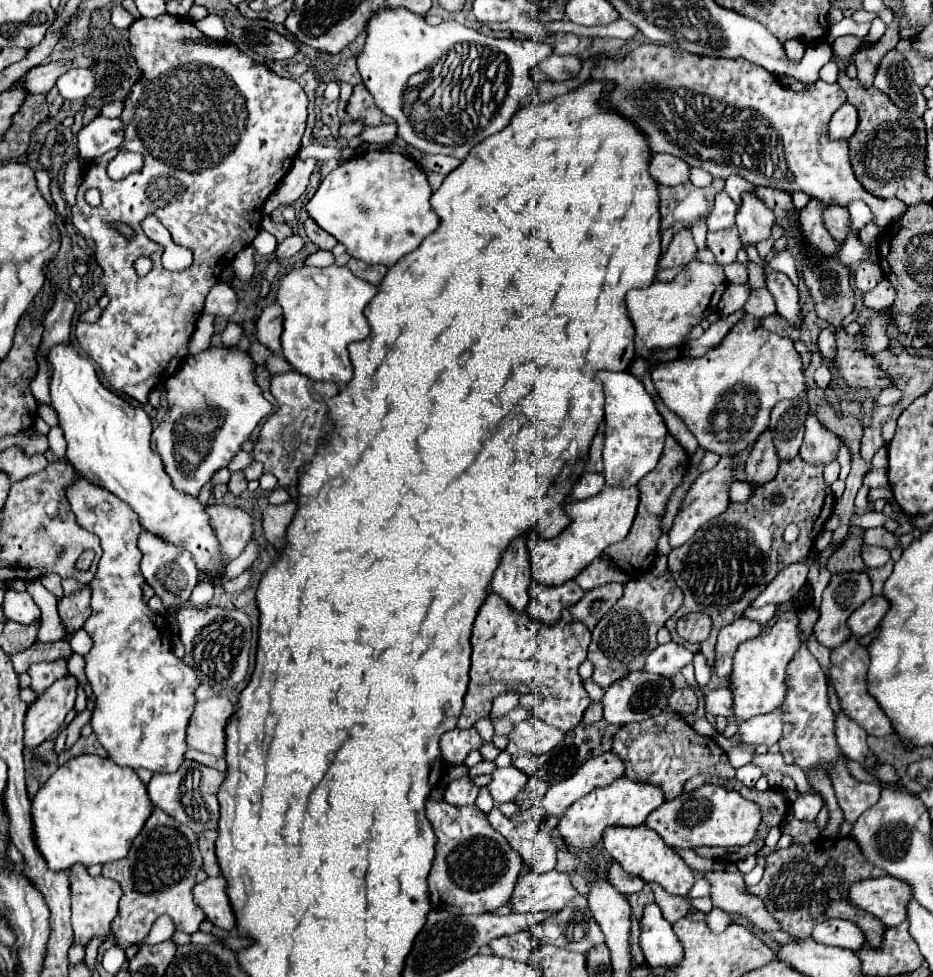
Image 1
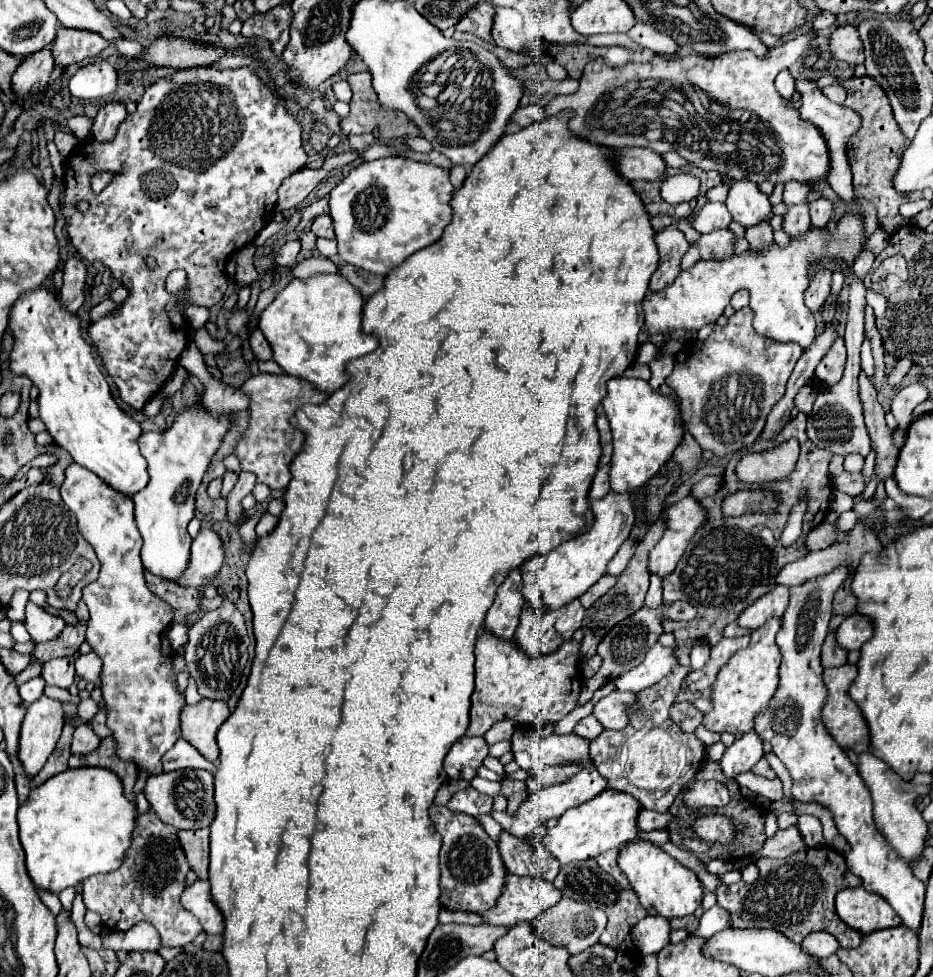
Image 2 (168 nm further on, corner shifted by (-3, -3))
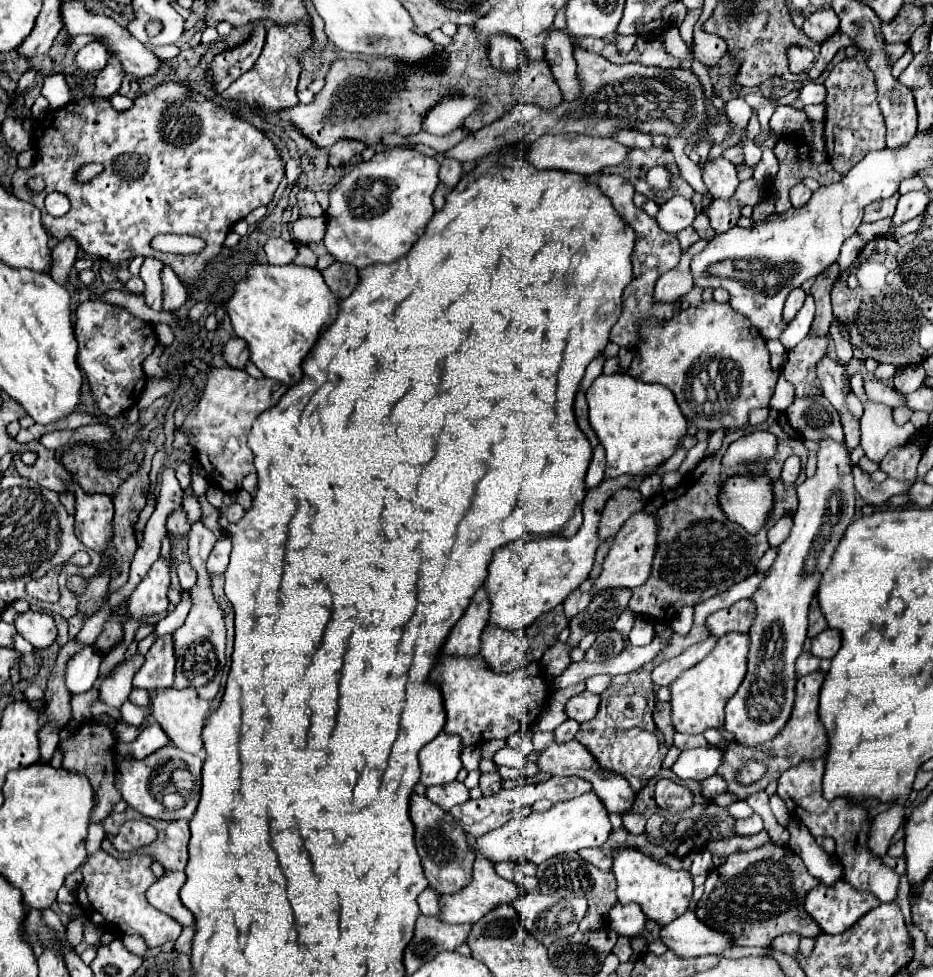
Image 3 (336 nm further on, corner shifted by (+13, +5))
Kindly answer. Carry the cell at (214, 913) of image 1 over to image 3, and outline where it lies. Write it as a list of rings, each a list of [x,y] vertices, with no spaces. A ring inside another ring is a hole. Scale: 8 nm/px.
[[[166,872],[148,888],[146,898],[154,908],[172,916],[182,926],[194,926],[194,914],[190,914],[188,908],[180,902],[180,888],[184,886],[184,882],[184,872]]]

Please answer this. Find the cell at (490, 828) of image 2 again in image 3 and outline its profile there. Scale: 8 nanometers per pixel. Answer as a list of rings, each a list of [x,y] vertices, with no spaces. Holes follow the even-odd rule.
[[[480,854],[476,858],[476,862],[474,862],[472,882],[464,890],[460,890],[460,892],[456,892],[452,896],[442,896],[440,898],[440,920],[448,922],[448,924],[474,924],[484,914],[488,914],[490,910],[494,910],[496,906],[512,904],[520,896],[522,896],[522,892],[518,890],[518,886],[512,884],[512,882],[508,882],[508,880],[504,880],[504,878],[500,878],[496,874],[496,870],[494,870],[494,864]]]

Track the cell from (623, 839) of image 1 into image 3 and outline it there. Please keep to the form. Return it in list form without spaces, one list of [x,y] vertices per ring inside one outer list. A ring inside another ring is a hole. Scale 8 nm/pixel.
[[[614,848],[612,872],[618,882],[618,888],[616,888],[618,900],[622,904],[628,904],[628,902],[640,904],[642,912],[650,920],[656,920],[658,924],[666,926],[668,922],[684,914],[684,910],[688,910],[688,904],[692,900],[692,890],[694,890],[690,872],[684,872],[684,870],[676,872],[670,866],[656,862],[652,856],[646,856],[636,848]]]

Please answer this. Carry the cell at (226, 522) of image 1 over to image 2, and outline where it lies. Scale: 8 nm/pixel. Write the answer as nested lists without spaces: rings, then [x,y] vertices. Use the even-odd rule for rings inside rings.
[[[202,528],[190,546],[190,564],[184,576],[178,578],[180,586],[204,586],[222,566],[224,550],[222,540],[210,528]]]

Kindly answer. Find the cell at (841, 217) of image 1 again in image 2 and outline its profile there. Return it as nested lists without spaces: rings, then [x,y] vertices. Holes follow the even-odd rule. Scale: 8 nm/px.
[[[818,198],[816,202],[810,204],[810,218],[812,218],[812,226],[816,228],[824,228],[832,216],[832,202],[826,198]]]

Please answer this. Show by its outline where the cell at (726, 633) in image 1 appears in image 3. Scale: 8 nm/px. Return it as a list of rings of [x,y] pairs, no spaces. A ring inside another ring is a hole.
[[[710,636],[710,638],[706,638],[706,640],[698,642],[698,644],[692,644],[678,658],[666,660],[666,662],[658,664],[654,668],[654,672],[652,672],[654,684],[658,684],[658,686],[670,686],[682,672],[686,672],[688,668],[692,668],[694,664],[698,664],[700,658],[706,658],[712,652],[712,648],[716,646],[716,642],[718,642],[718,638]]]

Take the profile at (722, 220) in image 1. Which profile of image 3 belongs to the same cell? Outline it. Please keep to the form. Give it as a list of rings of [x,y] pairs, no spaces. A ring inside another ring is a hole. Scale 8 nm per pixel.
[[[672,196],[668,202],[660,204],[660,212],[656,214],[660,228],[670,234],[676,234],[676,232],[692,226],[694,218],[696,218],[696,208],[684,196]]]

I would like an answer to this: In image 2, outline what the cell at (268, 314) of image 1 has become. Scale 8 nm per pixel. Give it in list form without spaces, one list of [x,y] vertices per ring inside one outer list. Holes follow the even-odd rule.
[[[258,328],[250,334],[250,348],[254,352],[254,360],[270,360],[272,358],[272,348],[270,348],[268,340],[264,340],[264,334]]]

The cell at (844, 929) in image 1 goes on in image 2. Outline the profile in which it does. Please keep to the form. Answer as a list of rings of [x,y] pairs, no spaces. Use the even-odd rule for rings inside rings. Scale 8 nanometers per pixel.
[[[812,932],[802,942],[802,950],[806,950],[806,954],[818,956],[818,958],[828,958],[830,954],[836,952],[836,948],[838,948],[836,938],[826,932]]]

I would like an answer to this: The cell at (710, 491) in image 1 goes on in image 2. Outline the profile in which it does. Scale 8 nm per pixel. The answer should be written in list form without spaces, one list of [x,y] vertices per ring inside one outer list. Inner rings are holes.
[[[688,496],[666,508],[662,512],[662,518],[666,522],[664,534],[648,556],[648,570],[658,578],[672,574],[686,550],[686,544],[704,524],[706,512],[694,496]]]

